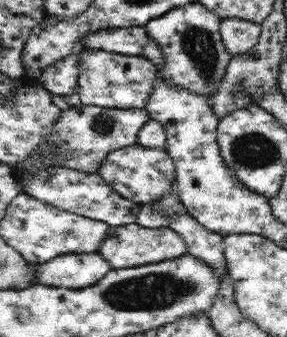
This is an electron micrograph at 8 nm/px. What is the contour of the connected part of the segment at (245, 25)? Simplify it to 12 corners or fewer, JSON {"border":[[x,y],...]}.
{"border":[[238,16],[220,17],[223,41],[233,54],[257,44],[262,26]]}

